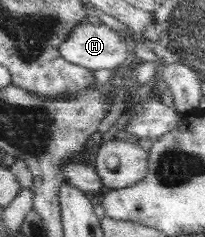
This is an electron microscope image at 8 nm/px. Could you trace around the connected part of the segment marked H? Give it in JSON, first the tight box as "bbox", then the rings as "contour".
{"bbox":[60,21,132,69],"contour":[[[87,21],[75,27],[60,48],[62,56],[86,69],[118,69],[132,55],[132,44],[105,24]]]}

